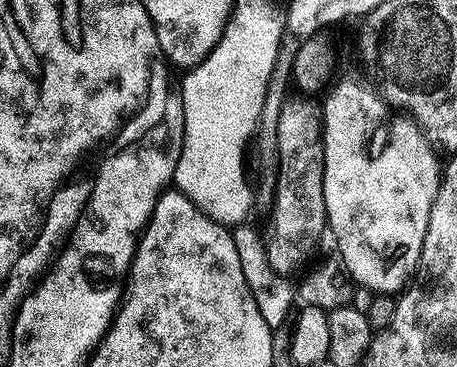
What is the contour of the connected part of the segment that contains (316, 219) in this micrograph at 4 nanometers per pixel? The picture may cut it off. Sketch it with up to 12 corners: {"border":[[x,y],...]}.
{"border":[[282,105],[271,267],[293,272],[327,233],[323,109]]}

